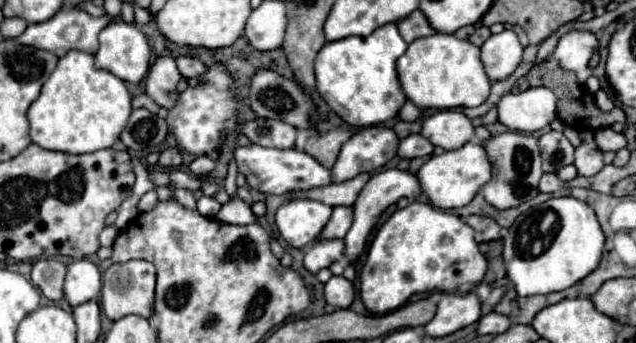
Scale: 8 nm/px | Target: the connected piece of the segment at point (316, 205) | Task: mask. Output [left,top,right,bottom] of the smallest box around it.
[275,198,333,248]

